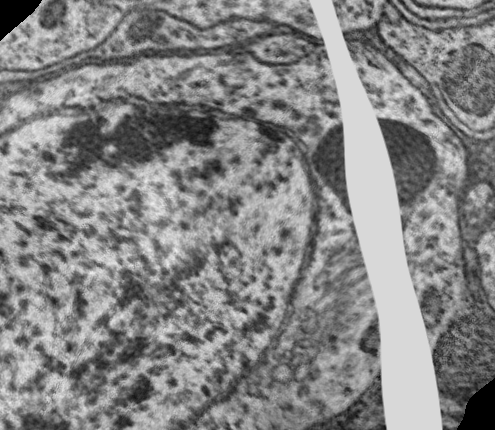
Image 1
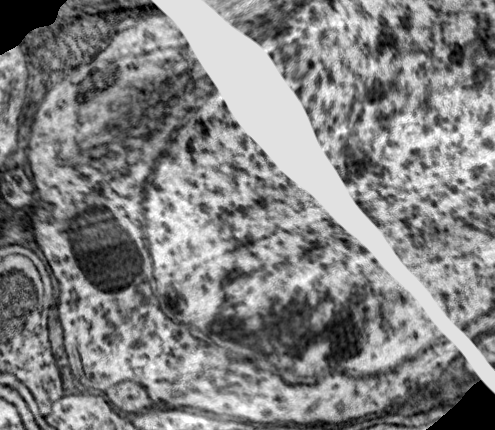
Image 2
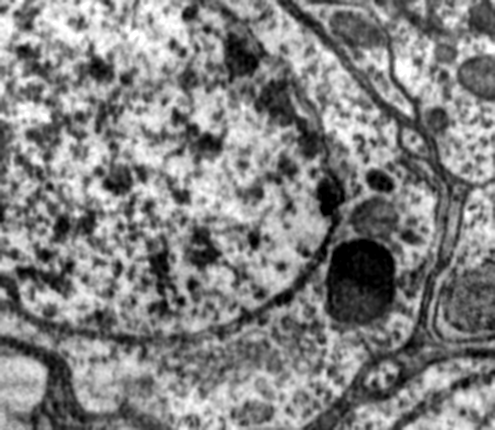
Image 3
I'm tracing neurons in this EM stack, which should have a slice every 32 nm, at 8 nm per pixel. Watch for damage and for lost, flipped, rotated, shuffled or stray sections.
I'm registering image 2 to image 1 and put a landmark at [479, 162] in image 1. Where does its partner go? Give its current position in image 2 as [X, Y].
[23, 226]

